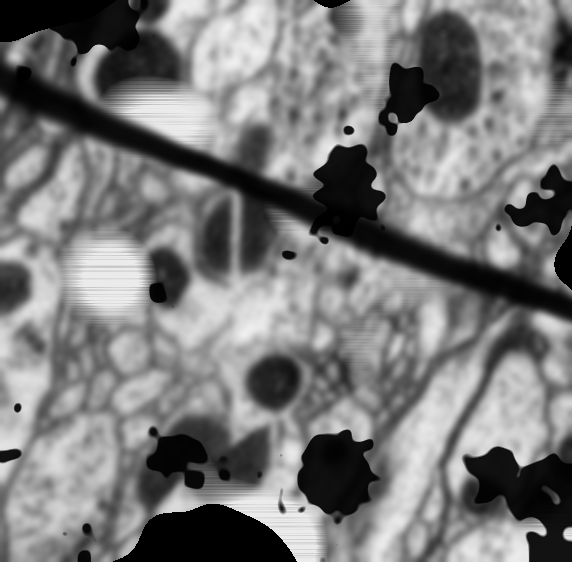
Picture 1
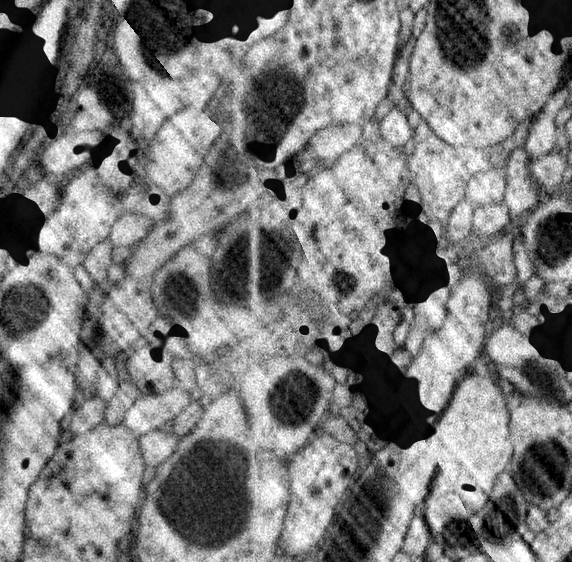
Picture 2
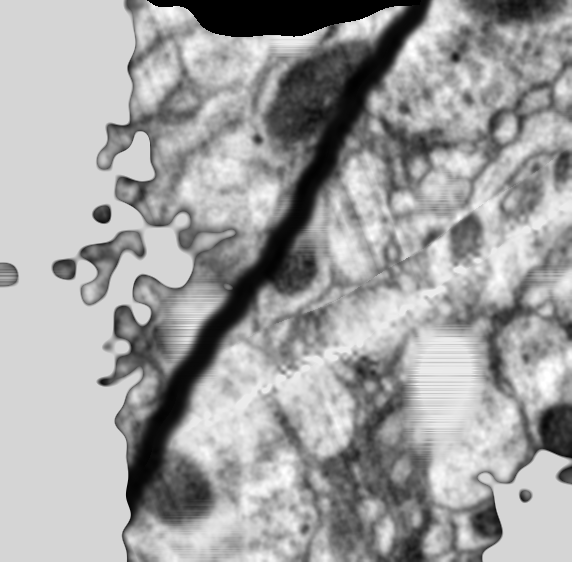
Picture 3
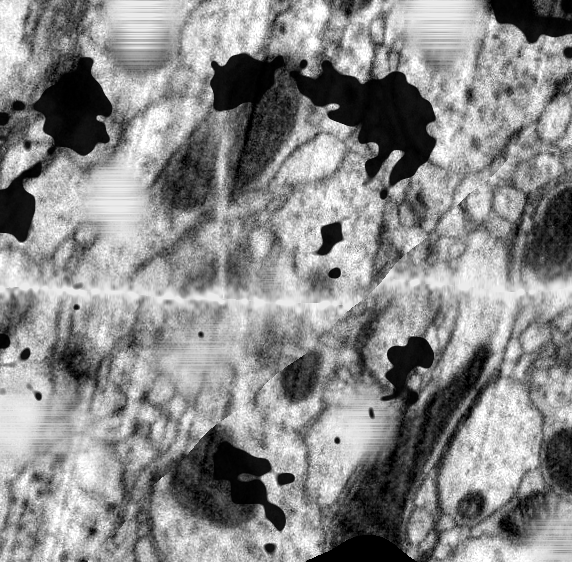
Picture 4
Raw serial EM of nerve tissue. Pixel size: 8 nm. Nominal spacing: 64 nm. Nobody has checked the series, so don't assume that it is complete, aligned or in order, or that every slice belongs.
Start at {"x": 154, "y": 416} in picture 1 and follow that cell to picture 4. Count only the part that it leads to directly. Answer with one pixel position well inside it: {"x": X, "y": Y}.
{"x": 135, "y": 452}

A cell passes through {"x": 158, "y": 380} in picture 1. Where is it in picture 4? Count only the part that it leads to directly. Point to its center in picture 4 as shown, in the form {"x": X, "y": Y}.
{"x": 113, "y": 429}

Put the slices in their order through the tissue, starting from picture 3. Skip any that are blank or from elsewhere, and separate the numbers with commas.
3, 4, 2, 1

